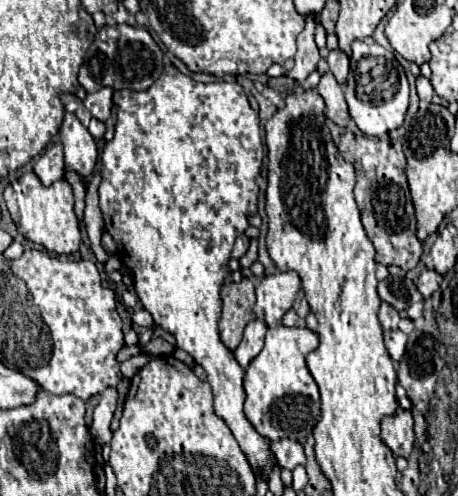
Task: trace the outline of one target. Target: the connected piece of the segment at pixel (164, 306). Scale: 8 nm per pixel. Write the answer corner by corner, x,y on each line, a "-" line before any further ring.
173,65
171,69
167,67
163,71
163,75
153,83
153,87
149,87
147,91
129,91
129,89
121,89
113,95
115,105
119,107
117,111
117,125
115,125
115,135
111,141
105,143
103,155
101,155
101,187
99,187
99,199
101,199
101,211
103,211
103,219
105,219
105,229
109,231
109,235
113,237
113,241
117,243
117,255
119,259
133,271
135,275
135,293
139,297
139,301
143,303
143,307
153,315
155,323
171,333
177,339
177,347
187,351
195,363
199,363
205,369
207,381
211,385
211,393
213,393
213,407
215,407
215,415
221,417
227,427
231,429
233,437
237,439
241,451
247,455
247,461
253,469
255,475
267,475
271,473
271,469
275,467
275,455
267,443
267,439
263,435
259,435
255,431
255,427
249,423
249,419
245,419
245,411
243,411
243,401
245,401
245,389
243,389
243,377
245,371
243,367
237,363
237,359
233,359
233,353
221,343
219,339
219,331
217,331
217,323
221,317
221,297
219,297
219,289
229,273
229,259
231,259
231,249
233,249
233,241
249,227
247,215
249,213
257,213
257,193
259,187
255,183
255,177
261,171
261,161
263,161
263,143
261,143
261,131
259,131
259,115
257,111
251,109
247,95
243,91
243,87
239,83
197,83
193,81
189,75
183,75
181,71
177,71

